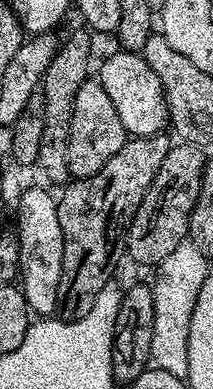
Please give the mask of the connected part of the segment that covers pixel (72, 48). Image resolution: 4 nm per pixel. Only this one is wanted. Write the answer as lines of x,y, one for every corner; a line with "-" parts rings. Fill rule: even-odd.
85,29
80,30
71,32
58,46
39,88
39,94
45,98
45,116
36,166
41,167
42,173
53,183
64,184
70,178
67,145
71,133
71,109
75,109
75,93
79,93
79,85
83,85
83,81
91,75
89,54
93,51
93,43
89,40
90,32

